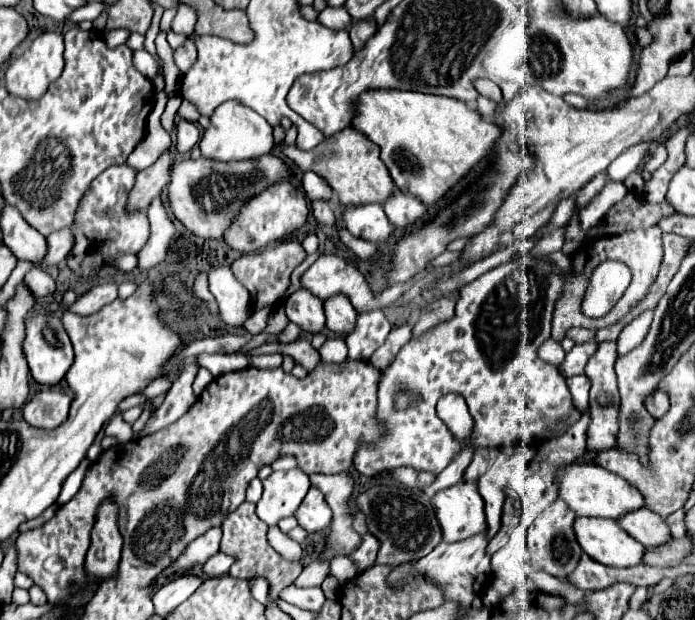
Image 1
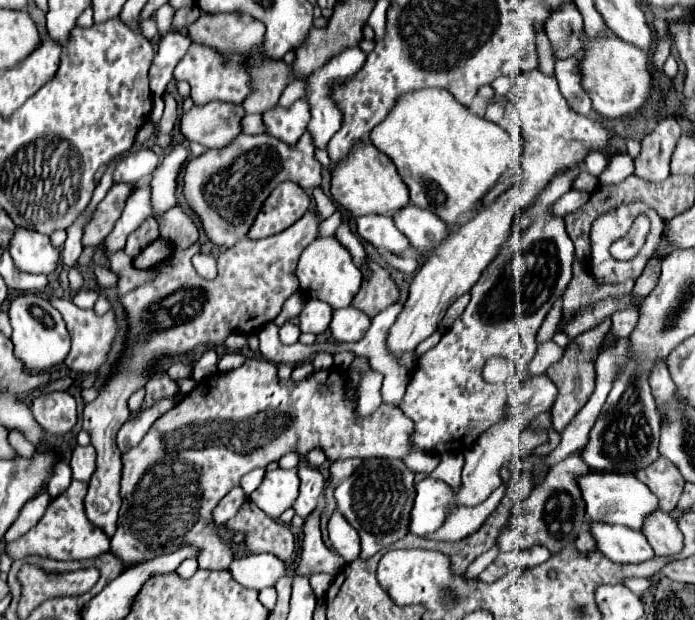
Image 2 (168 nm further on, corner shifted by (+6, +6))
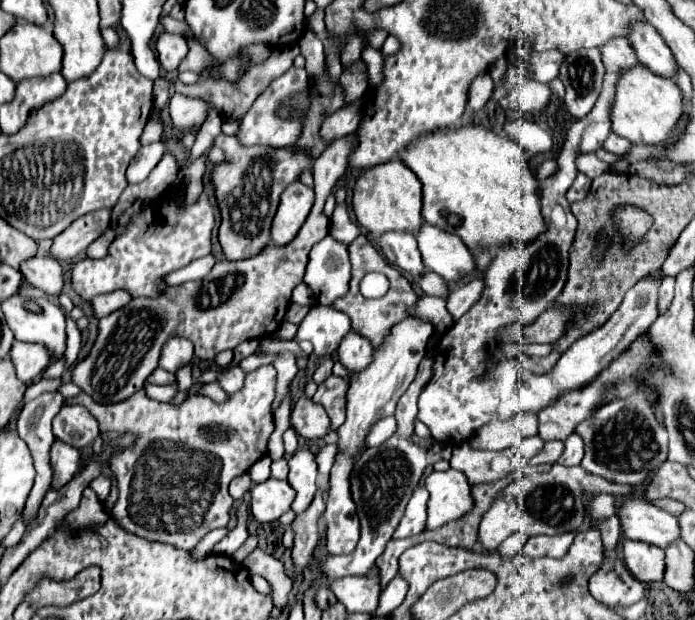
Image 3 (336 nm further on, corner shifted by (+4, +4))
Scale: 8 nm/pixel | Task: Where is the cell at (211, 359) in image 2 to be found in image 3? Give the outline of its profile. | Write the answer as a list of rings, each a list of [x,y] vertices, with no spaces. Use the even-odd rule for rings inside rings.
[[[157,368],[157,370],[147,378],[147,382],[149,382],[149,384],[171,384],[171,382],[175,382],[175,376],[173,376],[171,372],[165,372],[165,370]]]

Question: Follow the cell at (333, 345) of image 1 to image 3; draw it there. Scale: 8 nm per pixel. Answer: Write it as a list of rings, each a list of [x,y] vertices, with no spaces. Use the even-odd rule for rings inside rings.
[[[327,358],[327,360],[323,360],[323,364],[317,368],[317,372],[313,374],[313,382],[315,384],[321,384],[323,380],[327,380],[329,376],[331,376],[331,368],[333,368],[333,360],[331,358]]]

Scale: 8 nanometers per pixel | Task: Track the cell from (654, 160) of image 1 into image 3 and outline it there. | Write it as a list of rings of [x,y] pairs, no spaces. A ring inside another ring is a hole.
[[[613,132],[609,134],[609,138],[603,142],[603,148],[607,150],[607,152],[611,152],[611,154],[617,154],[617,156],[623,156],[627,150],[629,150],[629,142],[625,140],[625,138],[619,138],[619,136],[615,136]]]

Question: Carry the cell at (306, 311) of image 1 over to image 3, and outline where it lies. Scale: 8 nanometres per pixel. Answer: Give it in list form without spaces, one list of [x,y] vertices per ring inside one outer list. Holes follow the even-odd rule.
[[[317,304],[301,322],[295,340],[309,340],[313,344],[313,352],[319,358],[325,358],[339,348],[339,342],[349,334],[349,330],[351,320],[347,318],[347,314]]]

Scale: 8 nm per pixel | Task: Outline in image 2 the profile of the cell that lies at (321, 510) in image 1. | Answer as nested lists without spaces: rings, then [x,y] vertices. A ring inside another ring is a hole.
[[[305,462],[299,464],[299,480],[301,480],[301,488],[299,488],[299,496],[293,504],[293,510],[301,516],[307,518],[317,506],[319,506],[319,498],[323,494],[323,486],[325,486],[325,478],[321,476],[321,472]]]

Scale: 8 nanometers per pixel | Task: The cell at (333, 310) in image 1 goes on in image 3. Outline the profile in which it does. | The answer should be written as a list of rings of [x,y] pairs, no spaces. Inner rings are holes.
[[[349,332],[337,350],[337,360],[345,366],[349,374],[353,374],[365,370],[371,364],[371,354],[373,354],[371,342],[355,332]]]

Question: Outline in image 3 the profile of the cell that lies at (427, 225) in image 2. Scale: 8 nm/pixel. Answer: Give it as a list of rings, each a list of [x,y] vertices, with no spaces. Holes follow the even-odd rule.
[[[423,224],[417,232],[417,242],[425,266],[431,272],[437,272],[445,282],[459,282],[477,268],[471,250],[467,250],[455,234]]]

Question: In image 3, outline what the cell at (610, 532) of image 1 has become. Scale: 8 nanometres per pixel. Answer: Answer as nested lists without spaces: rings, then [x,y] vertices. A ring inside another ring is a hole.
[[[623,540],[623,558],[627,568],[639,582],[645,582],[645,584],[663,582],[665,552],[661,548],[645,542]]]

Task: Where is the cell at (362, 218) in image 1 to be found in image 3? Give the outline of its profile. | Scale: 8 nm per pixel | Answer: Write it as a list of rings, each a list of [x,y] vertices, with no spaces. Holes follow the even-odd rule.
[[[407,232],[383,234],[379,238],[379,248],[383,250],[389,264],[409,272],[413,278],[421,278],[427,272],[413,234],[407,234]]]

